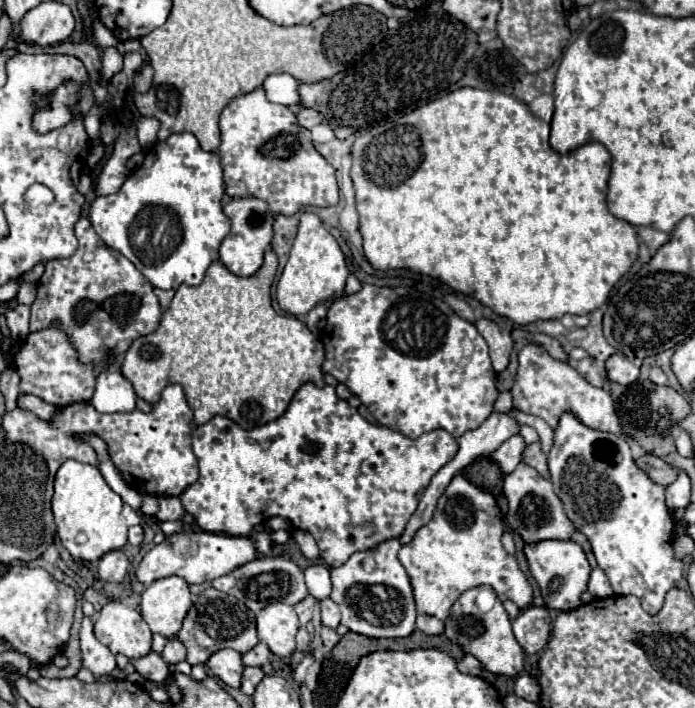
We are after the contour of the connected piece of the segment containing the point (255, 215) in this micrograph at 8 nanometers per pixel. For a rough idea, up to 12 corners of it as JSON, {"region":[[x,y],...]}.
{"region":[[234,198],[220,262],[252,276],[272,240],[274,216],[258,198]]}

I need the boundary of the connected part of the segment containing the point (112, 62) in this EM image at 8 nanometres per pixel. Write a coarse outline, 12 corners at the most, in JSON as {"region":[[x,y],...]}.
{"region":[[104,50],[102,70],[108,80],[122,70],[122,54]]}

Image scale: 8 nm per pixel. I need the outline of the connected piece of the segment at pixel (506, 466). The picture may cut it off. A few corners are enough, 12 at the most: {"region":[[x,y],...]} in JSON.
{"region":[[520,434],[502,442],[490,460],[510,474],[518,462],[526,442]]}

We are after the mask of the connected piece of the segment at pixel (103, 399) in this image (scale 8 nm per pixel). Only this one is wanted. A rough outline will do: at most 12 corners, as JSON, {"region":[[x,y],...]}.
{"region":[[104,370],[90,404],[98,412],[132,412],[136,392],[120,372]]}

